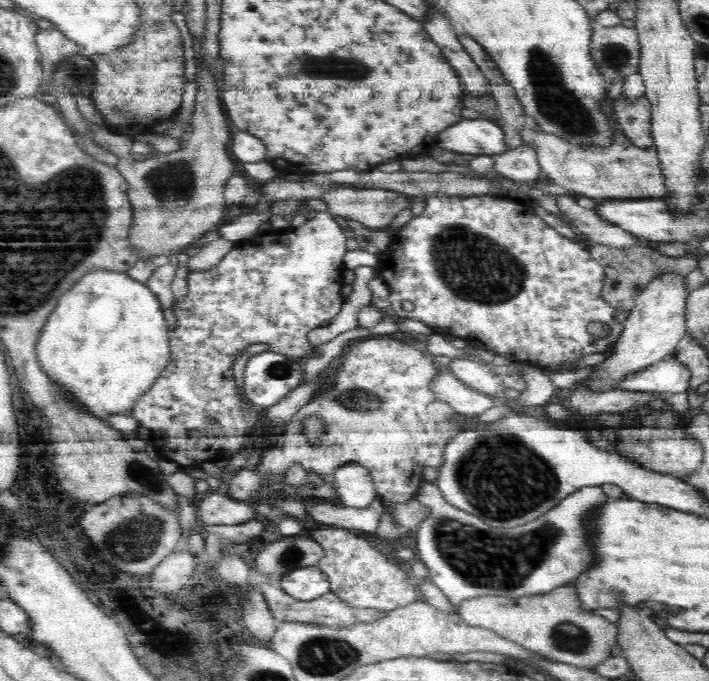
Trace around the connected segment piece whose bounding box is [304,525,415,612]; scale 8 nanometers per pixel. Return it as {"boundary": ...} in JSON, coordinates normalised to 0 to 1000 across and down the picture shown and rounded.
{"boundary":[[[449,771],[446,772],[446,778],[440,778],[440,775],[443,774],[437,774],[437,778],[429,781],[429,787],[436,787],[440,793],[456,802],[458,816],[446,831],[460,841],[465,869],[471,871],[478,880],[502,893],[525,893],[544,899],[573,890],[585,883],[585,863],[581,853],[573,847],[573,841],[559,831],[559,828],[554,828],[551,822],[540,816],[529,805],[529,800],[519,796],[516,790],[502,787],[502,784],[496,784],[494,777],[481,774],[467,775],[464,772],[454,774]]]}

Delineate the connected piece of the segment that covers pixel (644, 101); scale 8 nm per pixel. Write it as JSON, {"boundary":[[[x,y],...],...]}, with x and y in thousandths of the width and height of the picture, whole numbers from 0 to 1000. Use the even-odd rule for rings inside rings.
{"boundary":[[[879,141],[865,145],[865,173],[877,186],[880,198],[898,217],[921,214],[918,182],[920,166],[917,148],[910,141],[900,147],[886,147]]]}

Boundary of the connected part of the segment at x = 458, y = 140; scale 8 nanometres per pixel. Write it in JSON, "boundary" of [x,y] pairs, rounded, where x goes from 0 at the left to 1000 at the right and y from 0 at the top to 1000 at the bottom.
{"boundary":[[[654,175],[618,198],[615,213],[640,225],[694,231],[715,222],[705,182],[687,175]]]}

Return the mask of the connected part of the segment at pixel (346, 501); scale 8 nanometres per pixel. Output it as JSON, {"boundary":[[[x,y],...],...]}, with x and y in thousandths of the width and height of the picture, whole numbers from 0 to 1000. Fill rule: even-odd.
{"boundary":[[[505,680],[477,686],[471,692],[477,718],[477,740],[492,746],[516,746],[533,733],[528,706],[519,689]]]}

